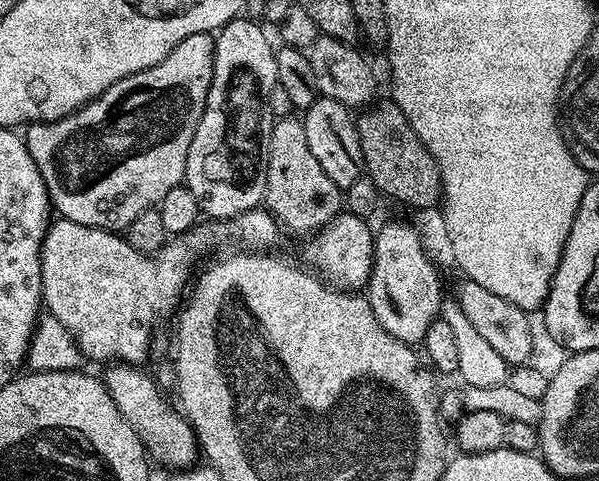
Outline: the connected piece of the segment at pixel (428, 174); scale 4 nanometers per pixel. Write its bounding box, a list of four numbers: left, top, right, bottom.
[357,101,443,207]

